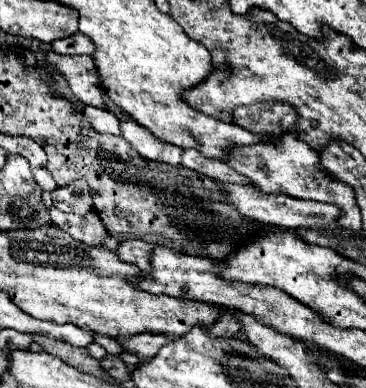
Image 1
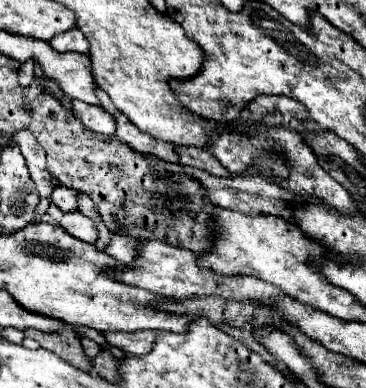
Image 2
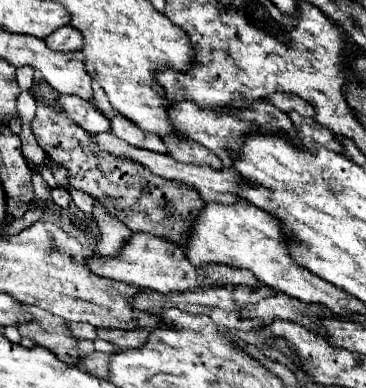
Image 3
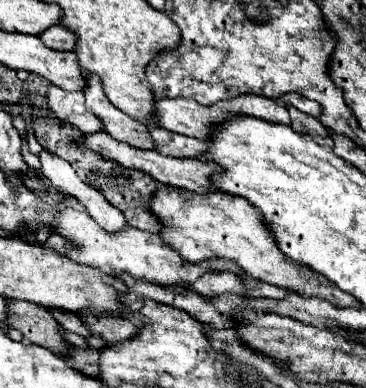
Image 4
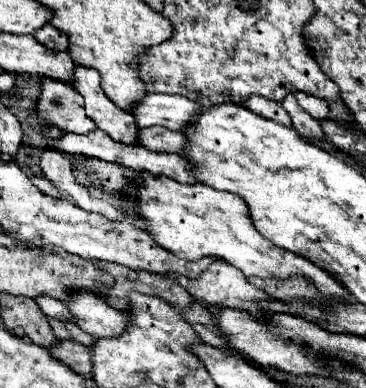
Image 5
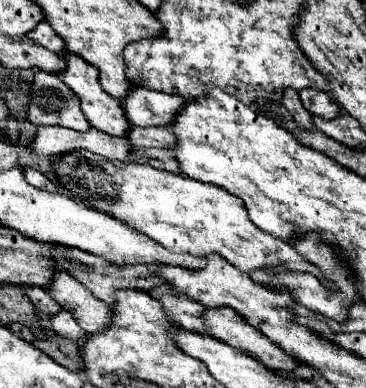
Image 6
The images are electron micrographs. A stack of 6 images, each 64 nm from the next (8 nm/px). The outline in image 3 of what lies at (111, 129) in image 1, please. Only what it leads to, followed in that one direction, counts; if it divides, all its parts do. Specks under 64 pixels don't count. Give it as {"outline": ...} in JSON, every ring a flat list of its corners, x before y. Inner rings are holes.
{"outline":[[60,94,58,96,58,110,64,112,68,118,76,120,76,124,80,128,84,128,90,134,98,134,98,132,108,132,108,120,104,118,102,112,96,112,96,108,92,108,92,104,88,104,88,100,80,98,80,96,70,96,70,94]]}

